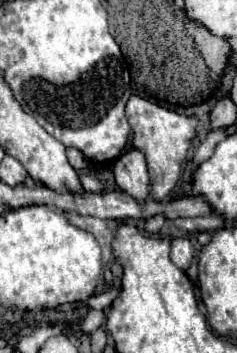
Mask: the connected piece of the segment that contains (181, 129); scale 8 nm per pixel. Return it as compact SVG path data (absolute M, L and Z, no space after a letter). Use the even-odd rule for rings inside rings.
M132 95L128 99L126 117L128 117L130 129L134 133L132 147L140 149L148 161L148 173L150 173L150 181L152 181L152 197L156 201L162 201L178 185L178 179L182 175L182 165L186 163L186 153L196 135L198 119L170 111L170 109L160 107L148 99L138 97L138 95Z

